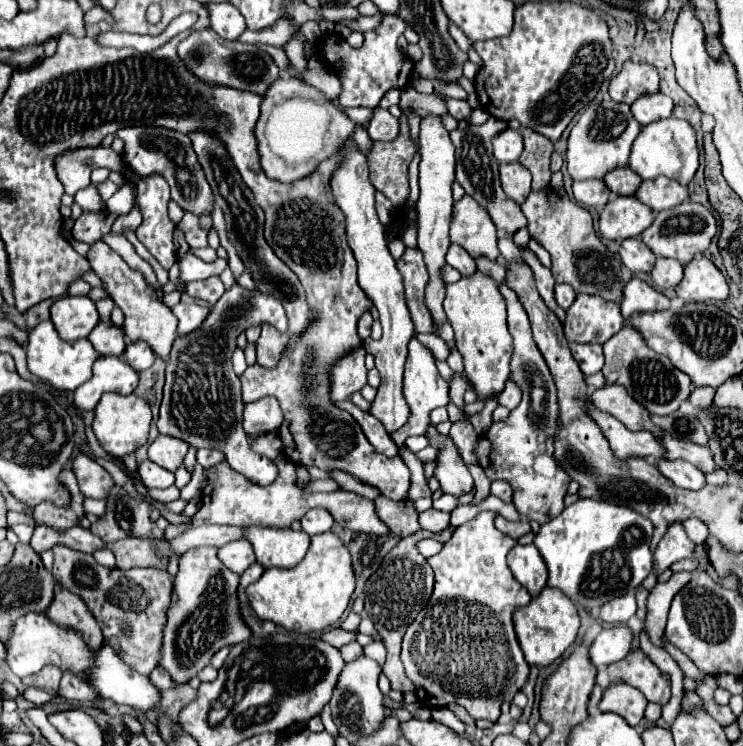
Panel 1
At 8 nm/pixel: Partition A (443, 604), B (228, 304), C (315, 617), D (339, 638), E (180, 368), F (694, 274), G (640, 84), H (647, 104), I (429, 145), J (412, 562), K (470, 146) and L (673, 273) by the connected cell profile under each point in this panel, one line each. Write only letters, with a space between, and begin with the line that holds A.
A
B E
C
D
F
G
H
I
J
K
L

